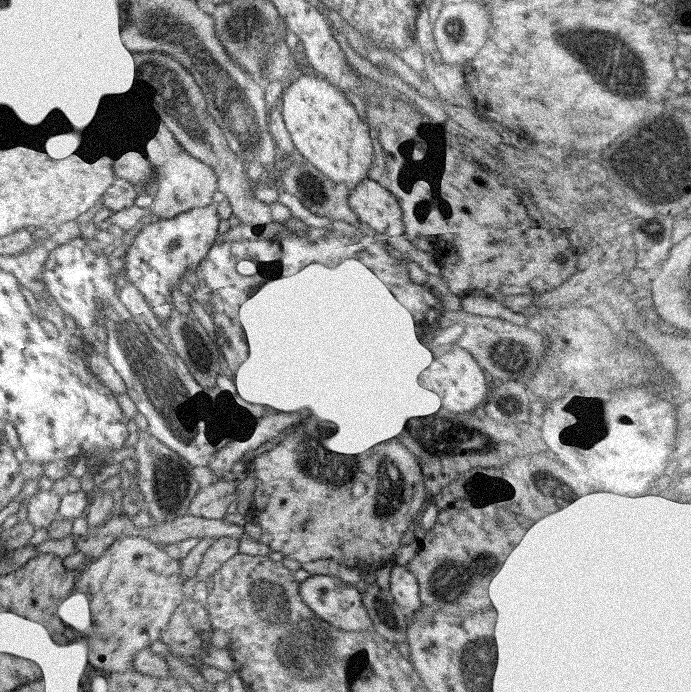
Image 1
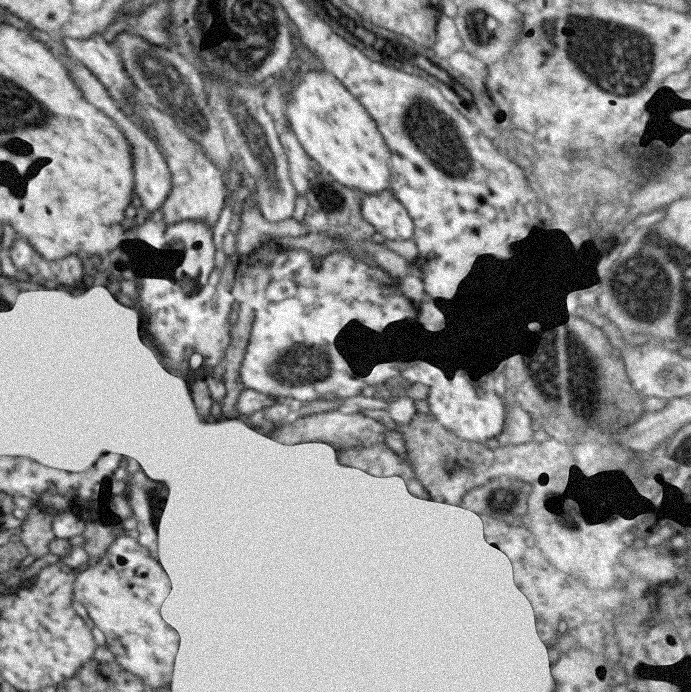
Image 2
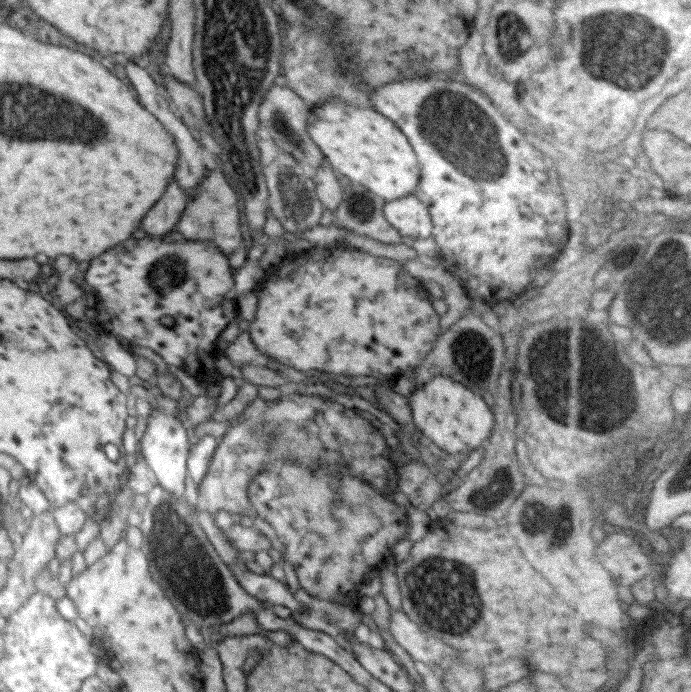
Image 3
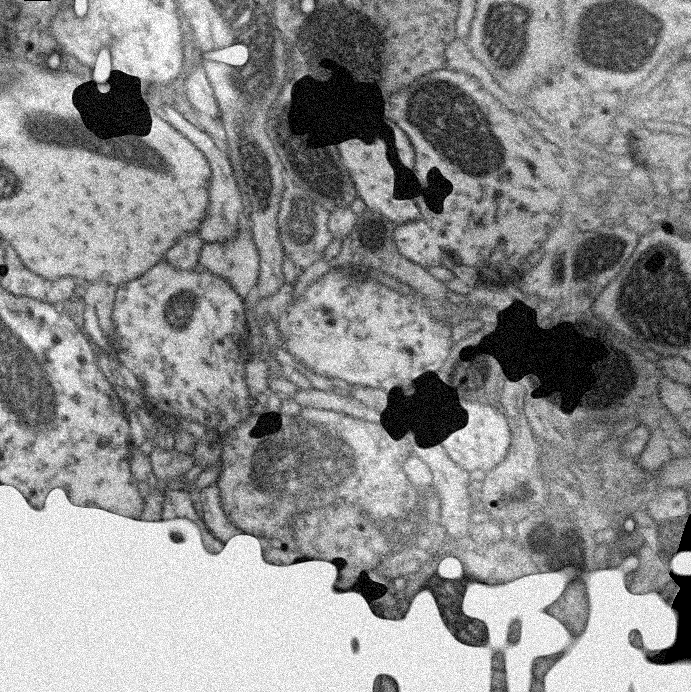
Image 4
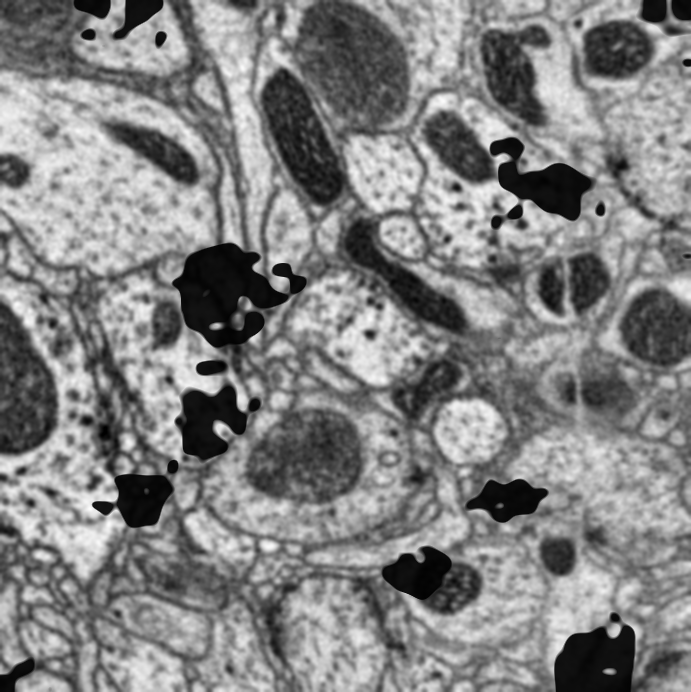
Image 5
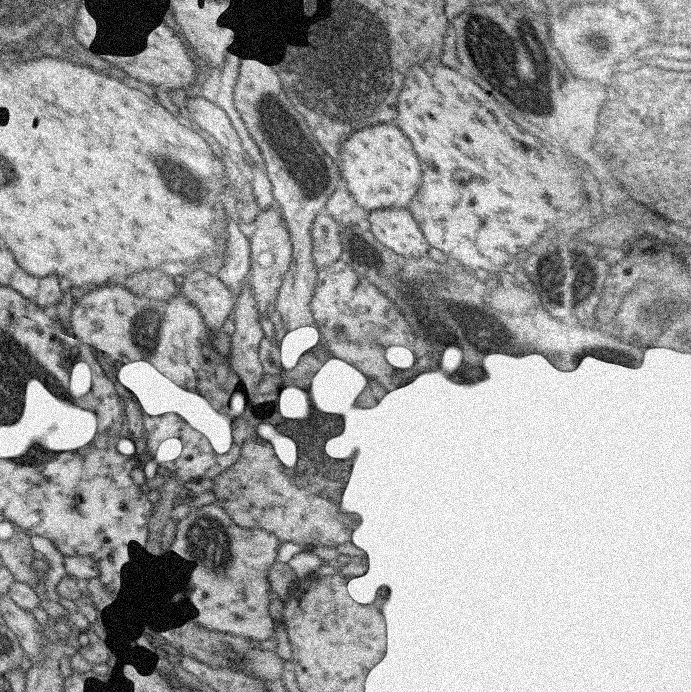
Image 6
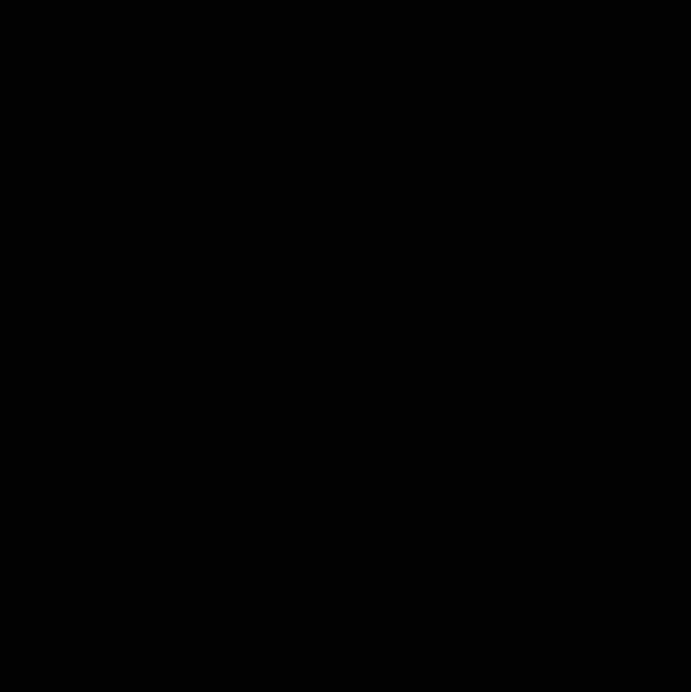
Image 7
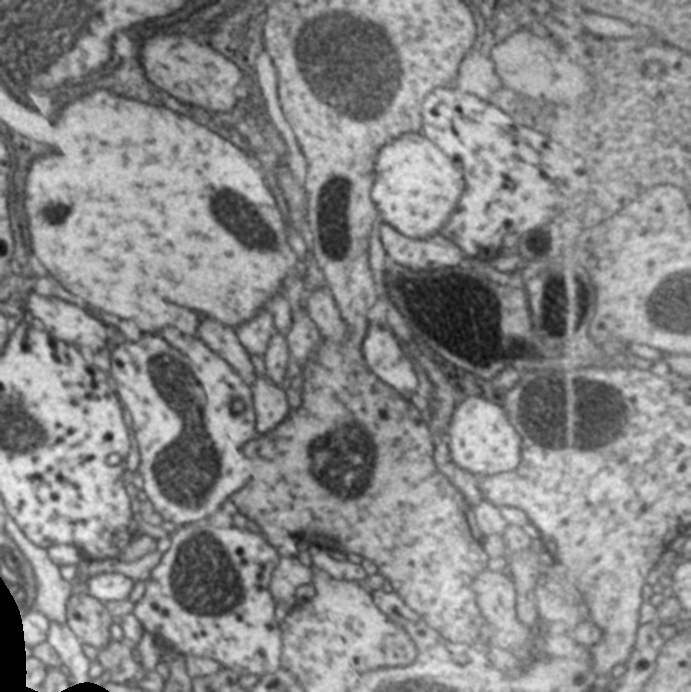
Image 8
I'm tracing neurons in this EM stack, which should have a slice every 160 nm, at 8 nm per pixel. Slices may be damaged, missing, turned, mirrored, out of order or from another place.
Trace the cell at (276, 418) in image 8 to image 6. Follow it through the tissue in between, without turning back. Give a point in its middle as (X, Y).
(245, 341)

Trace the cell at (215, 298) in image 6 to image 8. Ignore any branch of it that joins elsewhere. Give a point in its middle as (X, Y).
(221, 340)

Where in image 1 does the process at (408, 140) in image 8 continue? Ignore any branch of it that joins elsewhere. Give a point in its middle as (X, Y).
(322, 121)

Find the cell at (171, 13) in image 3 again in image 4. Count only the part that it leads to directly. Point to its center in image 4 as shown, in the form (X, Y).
(201, 98)

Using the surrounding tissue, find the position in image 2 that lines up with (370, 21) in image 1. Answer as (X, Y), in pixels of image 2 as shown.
(376, 10)

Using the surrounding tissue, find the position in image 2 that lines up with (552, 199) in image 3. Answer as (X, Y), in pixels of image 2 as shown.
(533, 203)

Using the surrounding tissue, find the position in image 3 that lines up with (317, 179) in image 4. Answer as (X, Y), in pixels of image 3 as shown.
(309, 164)

